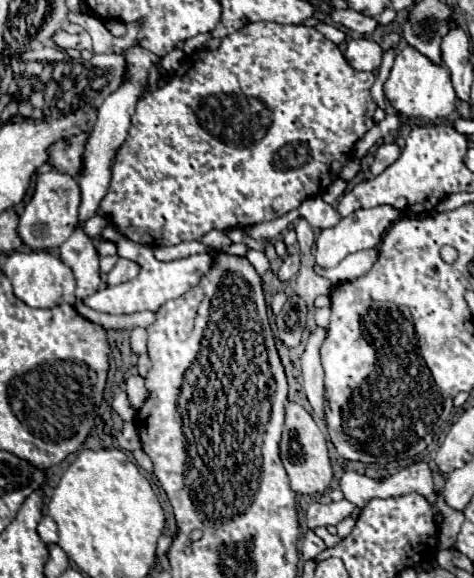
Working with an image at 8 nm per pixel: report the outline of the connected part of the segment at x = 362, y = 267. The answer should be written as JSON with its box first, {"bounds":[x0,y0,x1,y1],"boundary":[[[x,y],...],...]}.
{"bounds":[315,250,379,284],"boundary":[[[361,250],[357,254],[349,254],[349,258],[345,258],[337,268],[315,266],[315,272],[323,278],[329,278],[333,284],[353,282],[353,280],[365,276],[373,268],[377,258],[379,258],[377,250]]]}

